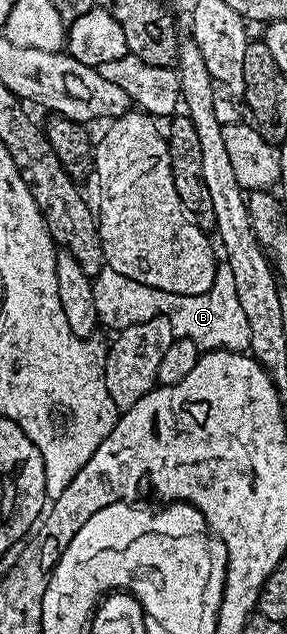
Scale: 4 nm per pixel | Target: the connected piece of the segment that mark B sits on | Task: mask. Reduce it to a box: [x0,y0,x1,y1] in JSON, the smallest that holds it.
[93,263,251,353]

